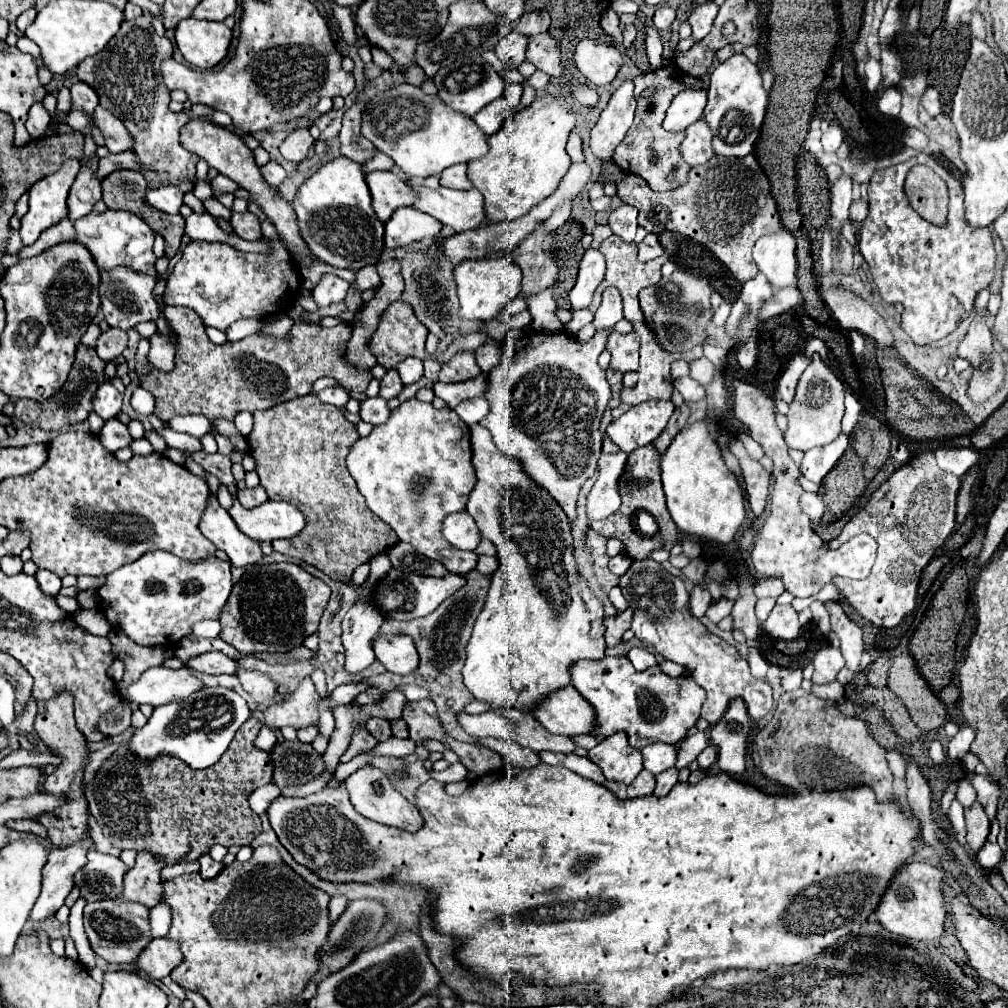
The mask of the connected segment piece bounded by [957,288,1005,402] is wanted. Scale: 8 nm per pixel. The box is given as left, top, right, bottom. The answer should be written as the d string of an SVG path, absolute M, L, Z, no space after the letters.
M989 288L981 290L975 298L975 318L969 326L969 332L967 336L963 338L963 342L959 344L957 348L957 354L961 358L969 358L971 360L971 366L975 366L975 374L971 378L971 384L969 384L969 396L975 398L975 402L985 402L993 392L997 392L997 388L1001 386L1003 382L1003 376L1005 376L1005 368L1003 368L1003 362L1001 362L1001 356L999 352L995 350L993 346L993 334L991 330L987 328L987 316L985 316L985 308L987 308L987 302L989 302Z

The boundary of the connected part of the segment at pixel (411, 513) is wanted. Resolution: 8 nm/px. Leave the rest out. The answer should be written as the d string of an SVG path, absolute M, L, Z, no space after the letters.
M417 398L401 402L385 424L373 428L365 438L359 438L347 454L347 470L355 478L359 492L363 494L367 508L389 524L401 542L411 544L419 554L441 562L453 574L467 574L477 564L475 552L453 548L441 534L445 516L465 510L469 494L475 486L475 468L471 464L469 426L461 422L453 410L437 410L433 404L419 402Z

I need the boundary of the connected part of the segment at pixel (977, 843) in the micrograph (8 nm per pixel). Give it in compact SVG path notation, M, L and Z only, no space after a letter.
M975 802L971 808L965 810L965 820L967 820L967 844L971 846L973 852L977 852L989 834L989 818L979 802Z

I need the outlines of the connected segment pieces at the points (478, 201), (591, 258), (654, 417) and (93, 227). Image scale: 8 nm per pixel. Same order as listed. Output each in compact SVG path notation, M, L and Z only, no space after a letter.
M409 182L419 192L419 200L413 208L419 208L441 224L453 228L455 232L475 230L487 222L483 196L475 188L471 190L453 190L453 188L437 188L429 190L419 184Z
M597 248L585 250L585 254L581 258L577 282L575 282L573 290L569 292L569 300L571 300L573 310L581 310L581 308L587 308L591 304L593 292L601 284L603 276L605 276L605 258L603 258L603 254Z
M649 400L637 404L607 426L607 436L629 454L639 446L651 444L663 432L671 412L671 400Z
M105 210L105 212L91 212L79 220L75 220L77 242L83 244L95 264L99 268L111 270L113 266L129 266L133 270L141 270L143 274L157 274L155 272L155 254L153 254L153 230L135 214L121 212L121 210Z

